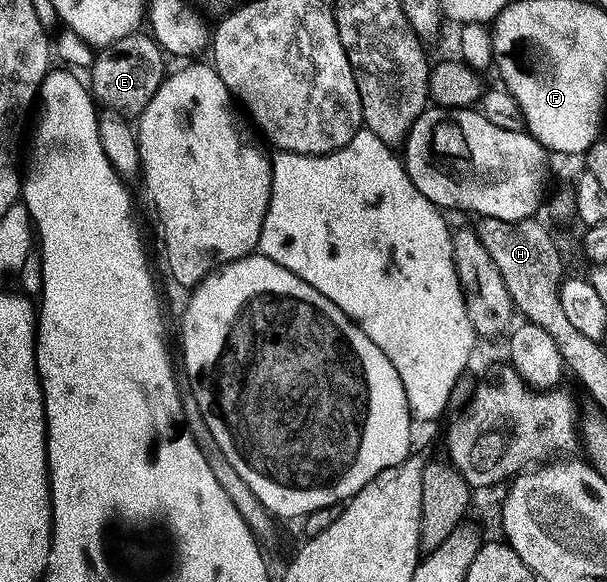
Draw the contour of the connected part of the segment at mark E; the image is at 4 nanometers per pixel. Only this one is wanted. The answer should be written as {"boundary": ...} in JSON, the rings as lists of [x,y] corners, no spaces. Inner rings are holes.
{"boundary":[[[136,30],[98,49],[87,77],[92,99],[102,109],[119,113],[130,120],[136,119],[143,112],[167,77],[167,58],[163,49],[153,36],[142,32]]]}

